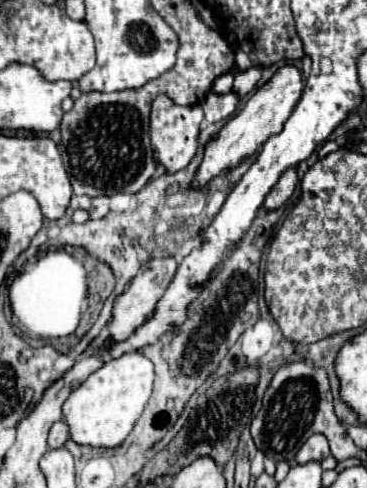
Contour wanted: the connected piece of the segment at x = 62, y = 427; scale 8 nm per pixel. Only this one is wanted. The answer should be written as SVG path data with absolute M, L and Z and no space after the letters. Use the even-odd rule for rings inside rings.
M58 421L52 425L50 429L50 435L48 435L48 447L50 449L56 449L56 447L64 447L64 443L70 439L70 433L68 433L68 425L66 421Z

